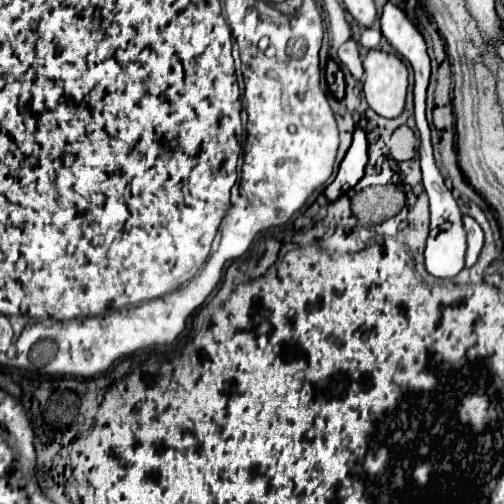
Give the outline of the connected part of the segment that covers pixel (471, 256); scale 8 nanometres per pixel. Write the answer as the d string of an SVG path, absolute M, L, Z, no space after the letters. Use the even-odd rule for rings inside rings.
M464 216L464 230L466 230L466 236L468 236L468 250L466 250L466 266L472 266L482 250L482 244L484 244L484 234L482 234L482 228L478 226L478 222L472 218L472 216Z

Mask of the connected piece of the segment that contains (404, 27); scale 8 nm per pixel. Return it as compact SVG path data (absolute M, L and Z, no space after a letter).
M388 2L384 6L384 14L380 18L382 34L390 42L390 46L410 62L414 70L414 112L416 126L420 132L428 130L426 122L426 88L430 82L430 56L426 52L426 42L422 34L414 28L408 16Z

